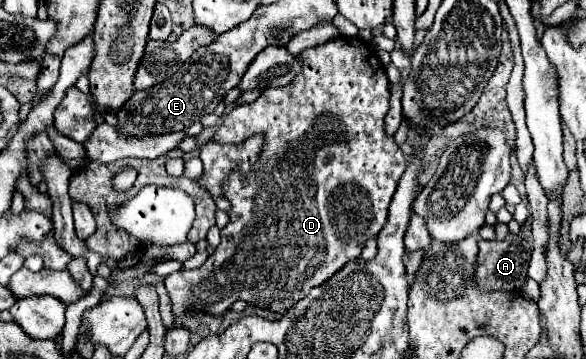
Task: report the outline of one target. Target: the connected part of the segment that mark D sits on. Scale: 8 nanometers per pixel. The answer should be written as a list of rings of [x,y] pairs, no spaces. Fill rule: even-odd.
[[[337,36],[335,40],[329,40],[321,46],[303,50],[297,56],[297,62],[301,64],[301,72],[293,78],[293,82],[289,82],[287,86],[281,86],[281,88],[269,88],[255,102],[233,108],[233,112],[223,120],[221,128],[215,132],[213,140],[217,144],[243,144],[247,138],[251,138],[255,134],[263,134],[263,148],[261,148],[259,160],[255,162],[255,166],[249,174],[243,174],[241,170],[233,170],[233,172],[229,172],[227,182],[223,182],[221,192],[223,192],[223,198],[227,198],[231,202],[231,208],[227,212],[229,224],[221,230],[221,244],[215,248],[215,252],[205,260],[203,266],[199,266],[195,270],[185,270],[185,272],[175,272],[175,274],[165,276],[163,284],[169,294],[171,310],[173,310],[175,318],[183,318],[187,312],[205,312],[211,316],[225,316],[227,310],[231,310],[233,302],[237,302],[237,300],[245,300],[247,304],[263,308],[263,310],[285,314],[295,302],[305,298],[311,288],[325,284],[341,268],[345,268],[349,262],[357,260],[361,256],[365,242],[369,238],[375,238],[387,224],[387,212],[389,212],[391,198],[395,194],[401,174],[405,172],[405,156],[403,156],[401,148],[397,146],[397,142],[393,140],[393,136],[387,134],[385,126],[383,126],[383,118],[389,110],[389,78],[387,78],[385,70],[373,56],[373,50],[367,48],[361,38],[345,38],[345,36]]]

